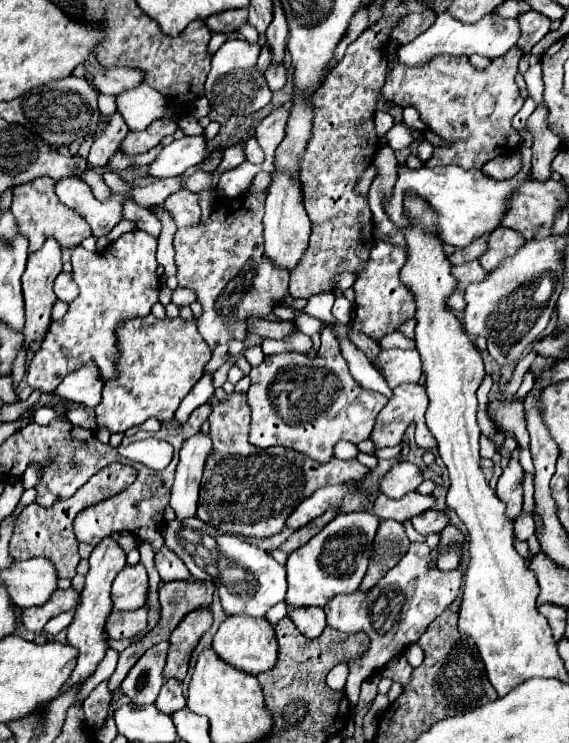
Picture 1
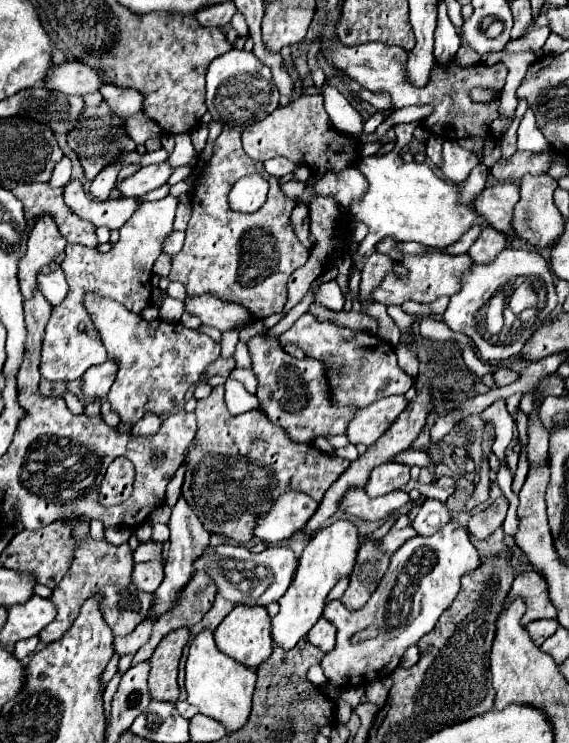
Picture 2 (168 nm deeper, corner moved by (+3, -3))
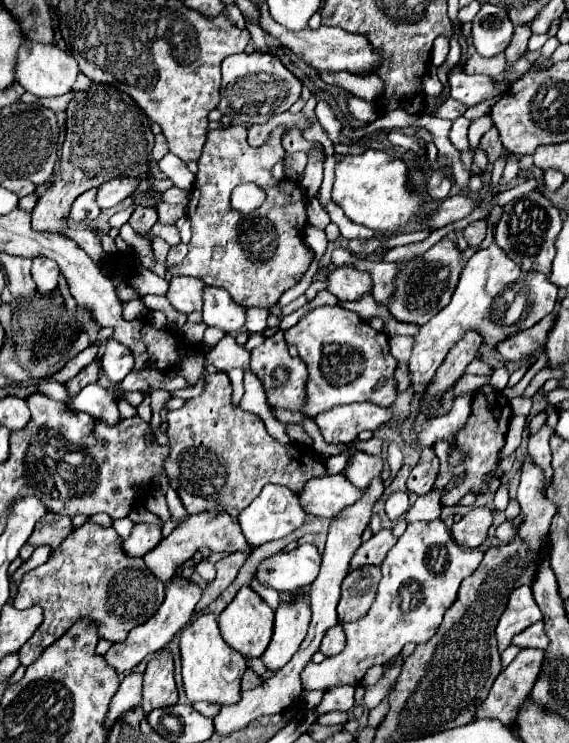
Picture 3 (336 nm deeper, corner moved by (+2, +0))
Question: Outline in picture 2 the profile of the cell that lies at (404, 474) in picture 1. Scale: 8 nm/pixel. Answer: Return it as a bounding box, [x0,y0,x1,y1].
[365,462,411,498]

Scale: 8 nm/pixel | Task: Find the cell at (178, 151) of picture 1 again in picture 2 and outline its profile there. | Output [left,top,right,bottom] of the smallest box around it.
[119,160,173,198]

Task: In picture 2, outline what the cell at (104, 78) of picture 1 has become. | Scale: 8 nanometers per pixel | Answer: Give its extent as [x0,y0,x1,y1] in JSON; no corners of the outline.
[45,62,105,94]

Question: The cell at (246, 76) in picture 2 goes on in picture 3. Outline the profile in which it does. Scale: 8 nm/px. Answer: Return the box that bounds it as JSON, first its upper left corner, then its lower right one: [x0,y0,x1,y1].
[218,53,300,125]

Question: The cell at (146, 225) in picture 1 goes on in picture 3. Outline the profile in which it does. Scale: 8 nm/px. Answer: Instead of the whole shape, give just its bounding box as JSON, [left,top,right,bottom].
[166,243,188,267]

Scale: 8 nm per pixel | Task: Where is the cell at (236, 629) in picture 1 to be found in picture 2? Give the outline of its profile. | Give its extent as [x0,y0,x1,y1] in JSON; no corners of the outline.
[213,606,273,668]

